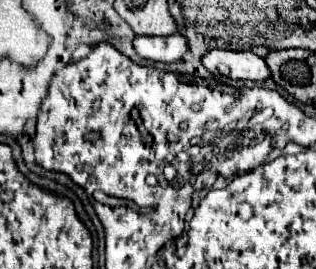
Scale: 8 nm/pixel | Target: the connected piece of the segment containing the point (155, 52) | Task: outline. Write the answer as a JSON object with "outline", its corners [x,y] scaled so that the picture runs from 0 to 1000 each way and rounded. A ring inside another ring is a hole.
{"outline":[[[573,126],[547,134],[427,134],[421,149],[427,193],[446,216],[472,216],[484,230],[566,230],[598,193],[598,164]]]}

